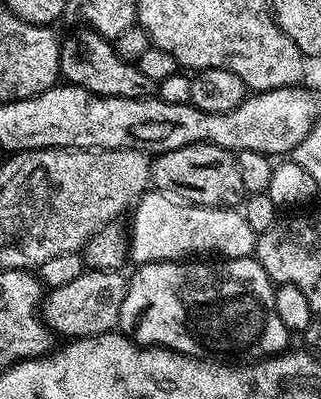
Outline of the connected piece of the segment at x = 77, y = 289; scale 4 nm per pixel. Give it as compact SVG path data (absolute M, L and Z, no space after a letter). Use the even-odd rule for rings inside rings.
M85 269L68 285L50 287L44 292L39 308L39 318L56 336L66 335L66 340L85 339L88 335L102 335L114 330L121 321L121 306L127 286L121 271Z

